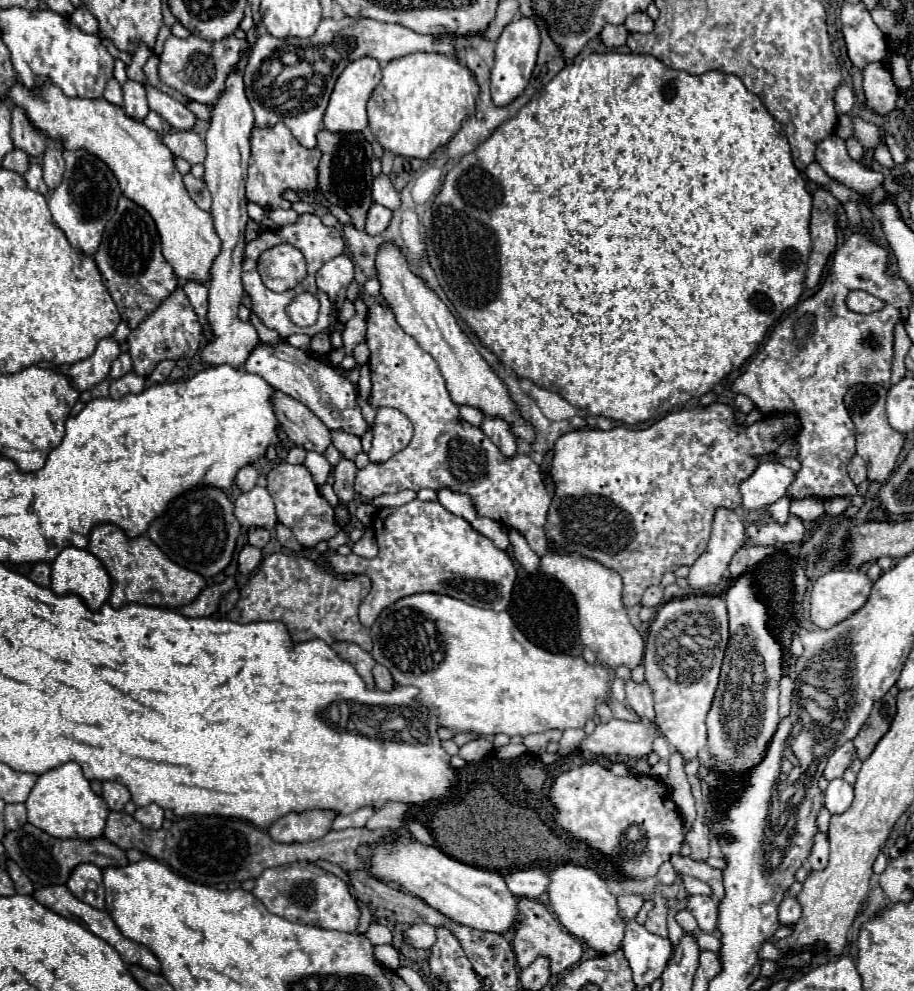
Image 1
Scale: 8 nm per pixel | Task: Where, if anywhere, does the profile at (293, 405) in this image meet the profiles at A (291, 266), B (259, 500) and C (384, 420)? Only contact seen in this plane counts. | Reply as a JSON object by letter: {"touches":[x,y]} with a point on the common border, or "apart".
{"A":"apart","B":"apart","C":"apart"}

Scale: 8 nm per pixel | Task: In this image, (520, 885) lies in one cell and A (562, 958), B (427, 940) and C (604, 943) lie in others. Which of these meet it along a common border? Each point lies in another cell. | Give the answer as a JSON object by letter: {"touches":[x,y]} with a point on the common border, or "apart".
{"A":{"touches":[529,897]},"B":"apart","C":{"touches":[547,882]}}

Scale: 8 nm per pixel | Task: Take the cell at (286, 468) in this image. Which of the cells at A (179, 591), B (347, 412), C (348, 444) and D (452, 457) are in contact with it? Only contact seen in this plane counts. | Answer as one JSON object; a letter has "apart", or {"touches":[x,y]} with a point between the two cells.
{"A":"apart","B":"apart","C":"apart","D":"apart"}

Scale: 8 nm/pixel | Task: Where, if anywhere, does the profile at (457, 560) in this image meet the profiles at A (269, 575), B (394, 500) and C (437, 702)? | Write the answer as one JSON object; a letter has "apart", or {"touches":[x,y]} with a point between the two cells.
{"A":{"touches":[363,598]},"B":{"touches":[397,506]},"C":{"touches":[437,592]}}

